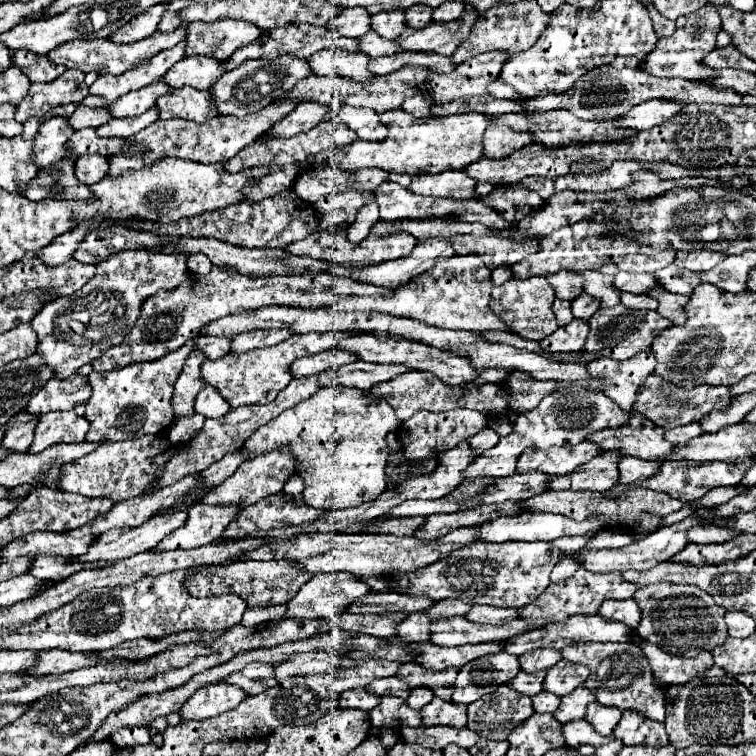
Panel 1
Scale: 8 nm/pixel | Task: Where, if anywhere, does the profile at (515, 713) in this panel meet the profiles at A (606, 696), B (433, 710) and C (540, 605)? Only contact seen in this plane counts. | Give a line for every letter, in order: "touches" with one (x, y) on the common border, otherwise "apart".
A: apart
B: touches (466, 715)
C: apart

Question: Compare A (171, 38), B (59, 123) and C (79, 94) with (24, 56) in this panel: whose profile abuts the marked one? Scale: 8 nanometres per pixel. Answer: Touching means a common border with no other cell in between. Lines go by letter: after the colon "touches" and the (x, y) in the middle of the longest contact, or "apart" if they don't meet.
A: touches (55, 62)
B: apart
C: touches (49, 81)

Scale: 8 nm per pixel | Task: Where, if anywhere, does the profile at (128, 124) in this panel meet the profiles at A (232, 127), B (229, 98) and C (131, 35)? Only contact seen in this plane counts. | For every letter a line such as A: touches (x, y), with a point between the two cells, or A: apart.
A: touches (143, 128)
B: apart
C: apart

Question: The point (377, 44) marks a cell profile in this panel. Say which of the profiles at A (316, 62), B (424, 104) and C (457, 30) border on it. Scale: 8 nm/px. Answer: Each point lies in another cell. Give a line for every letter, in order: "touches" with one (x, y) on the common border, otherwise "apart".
A: touches (366, 53)
B: apart
C: touches (400, 44)

